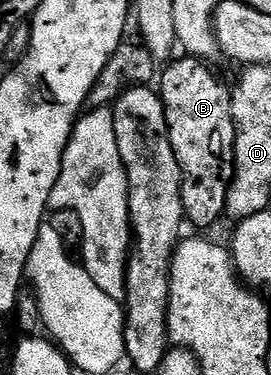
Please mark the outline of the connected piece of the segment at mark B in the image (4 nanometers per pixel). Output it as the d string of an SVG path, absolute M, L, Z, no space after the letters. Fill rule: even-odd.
M174 59L159 76L159 95L165 107L169 141L181 167L181 201L185 220L197 228L209 228L225 216L227 190L233 177L235 122L230 89L212 72L206 61Z

